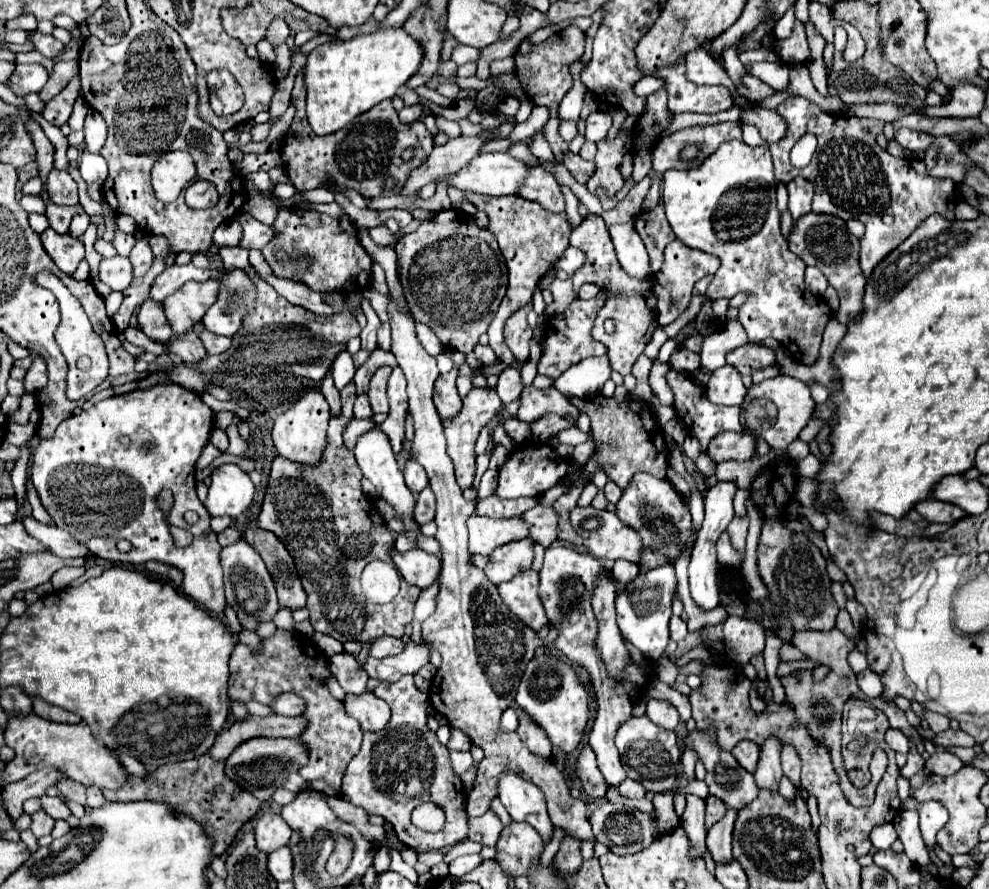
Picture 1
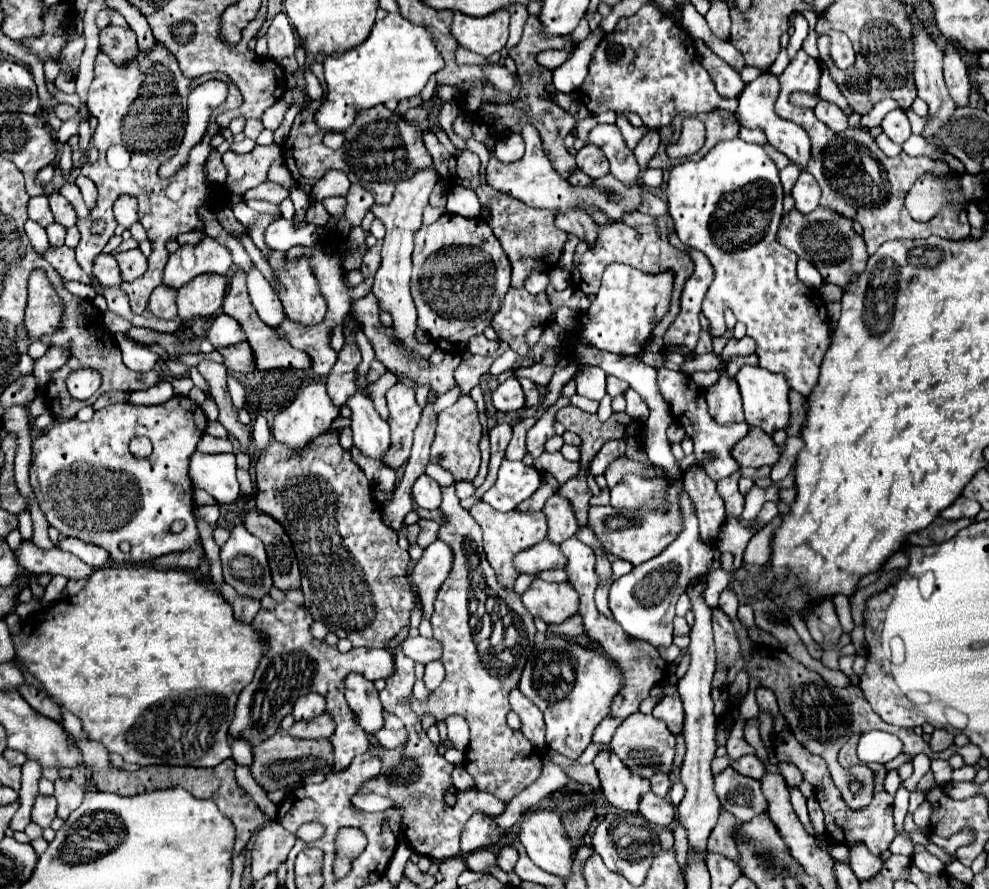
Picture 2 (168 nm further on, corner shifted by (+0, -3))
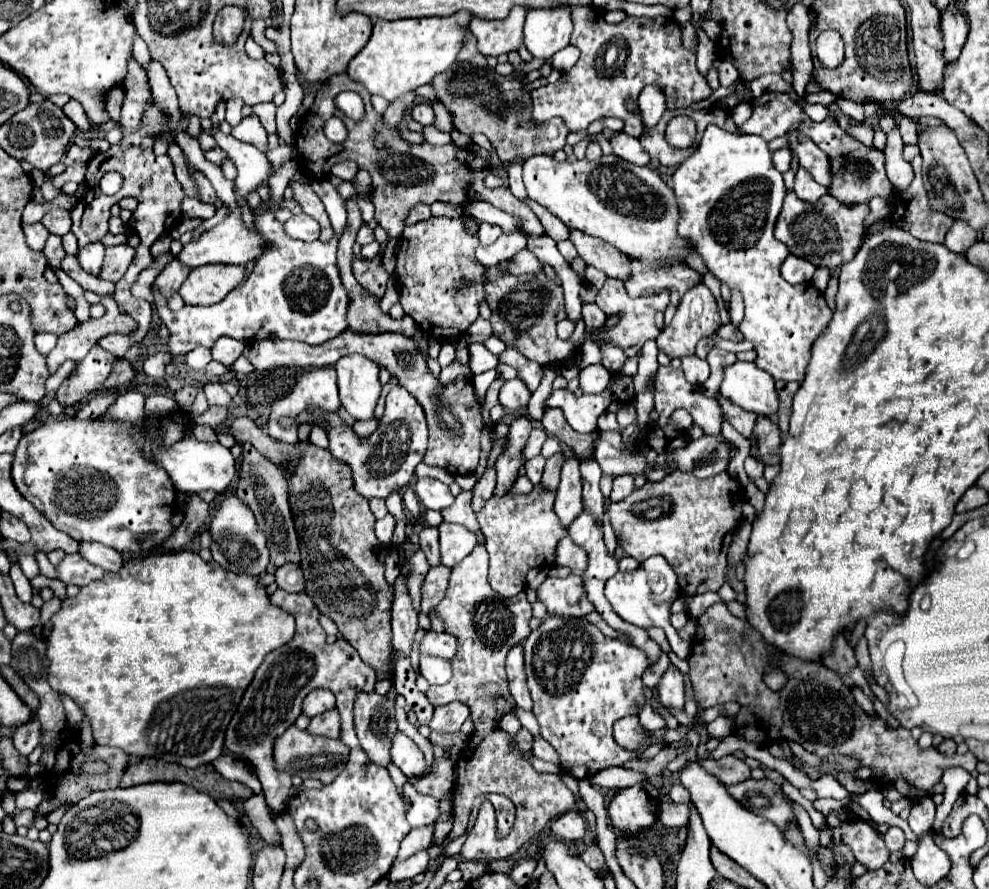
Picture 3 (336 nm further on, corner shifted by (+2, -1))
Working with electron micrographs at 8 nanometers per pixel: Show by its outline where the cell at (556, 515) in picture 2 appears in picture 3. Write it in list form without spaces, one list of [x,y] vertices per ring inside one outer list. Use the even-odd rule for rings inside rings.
[[[576,456],[566,458],[562,466],[560,486],[556,490],[554,510],[562,524],[572,524],[574,518],[580,516],[584,510],[582,506],[582,478],[580,478],[580,460]]]

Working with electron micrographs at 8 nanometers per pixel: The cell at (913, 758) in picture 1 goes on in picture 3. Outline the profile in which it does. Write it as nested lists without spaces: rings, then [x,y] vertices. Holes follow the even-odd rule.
[[[890,826],[888,832],[884,834],[884,842],[888,846],[890,852],[900,852],[904,848],[904,842],[906,842],[906,836],[902,832],[902,828],[898,826]]]

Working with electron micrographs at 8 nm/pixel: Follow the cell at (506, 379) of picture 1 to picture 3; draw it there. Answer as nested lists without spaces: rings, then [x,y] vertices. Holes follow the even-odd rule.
[[[514,378],[514,380],[508,380],[502,390],[500,390],[500,404],[504,408],[510,408],[510,410],[518,410],[518,408],[524,408],[530,400],[532,392],[526,388],[526,384],[522,384],[520,378]]]

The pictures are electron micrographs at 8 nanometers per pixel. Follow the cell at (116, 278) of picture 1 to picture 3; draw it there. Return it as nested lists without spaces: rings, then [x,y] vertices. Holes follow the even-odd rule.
[[[92,242],[86,244],[80,252],[78,252],[78,262],[80,266],[90,272],[90,274],[98,274],[102,268],[102,260],[104,260],[104,246],[100,242]]]

